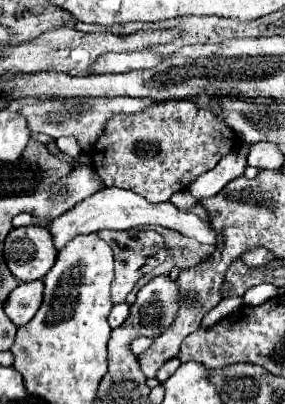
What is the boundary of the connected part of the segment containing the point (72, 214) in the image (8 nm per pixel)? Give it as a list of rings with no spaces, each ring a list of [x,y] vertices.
[[[104,187],[98,193],[94,193],[92,197],[80,201],[76,207],[72,207],[70,211],[66,211],[64,215],[56,217],[48,229],[54,237],[54,245],[56,249],[64,247],[72,237],[82,235],[84,231],[100,231],[100,229],[134,229],[140,225],[162,225],[168,229],[174,229],[186,237],[192,237],[200,243],[208,243],[214,245],[218,243],[218,233],[214,231],[214,227],[210,225],[210,221],[202,221],[198,219],[194,213],[188,211],[180,211],[178,207],[174,207],[170,201],[166,203],[150,203],[144,197],[140,197],[138,193],[126,191],[126,189],[110,189]]]

